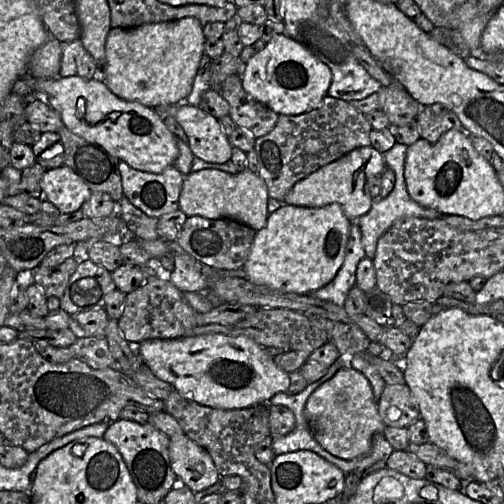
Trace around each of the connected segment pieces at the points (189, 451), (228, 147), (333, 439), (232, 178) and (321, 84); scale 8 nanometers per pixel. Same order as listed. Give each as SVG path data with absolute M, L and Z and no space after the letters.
M185 434L170 439L169 457L178 478L175 487L181 482L199 494L221 479L209 453Z
M178 104L176 120L187 136L193 155L208 163L226 163L231 159L232 145L222 132L218 119L198 106Z
M342 368L309 396L305 416L314 439L330 454L352 460L371 450L372 437L382 433L383 423L369 380L353 368Z
M214 169L191 172L184 177L179 210L186 216L200 216L208 219L232 219L241 222L254 231L262 229L269 216L269 194L264 180L247 169L235 174Z
M284 34L273 36L238 74L243 89L278 115L299 115L317 109L327 95L332 80L331 70L325 63Z

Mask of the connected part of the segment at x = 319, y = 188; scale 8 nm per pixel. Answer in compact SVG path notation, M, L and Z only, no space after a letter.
M371 146L356 148L299 180L286 194L283 202L309 208L337 203L352 223L371 209L373 198L369 195L367 181L375 176L381 176L386 167L383 154L379 151Z

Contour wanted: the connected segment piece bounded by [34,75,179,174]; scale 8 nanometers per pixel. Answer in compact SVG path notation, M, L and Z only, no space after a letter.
M78 75L36 79L34 93L59 113L69 131L101 146L134 169L159 174L173 165L179 155L176 136L154 109L119 98L101 79L84 79Z

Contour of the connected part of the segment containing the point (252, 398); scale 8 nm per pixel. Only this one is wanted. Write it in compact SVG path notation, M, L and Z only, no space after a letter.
M206 334L171 340L146 340L131 347L137 348L142 363L160 380L169 383L183 397L200 405L222 410L237 410L266 406L271 397L287 392L289 373L280 369L269 352L247 336Z

